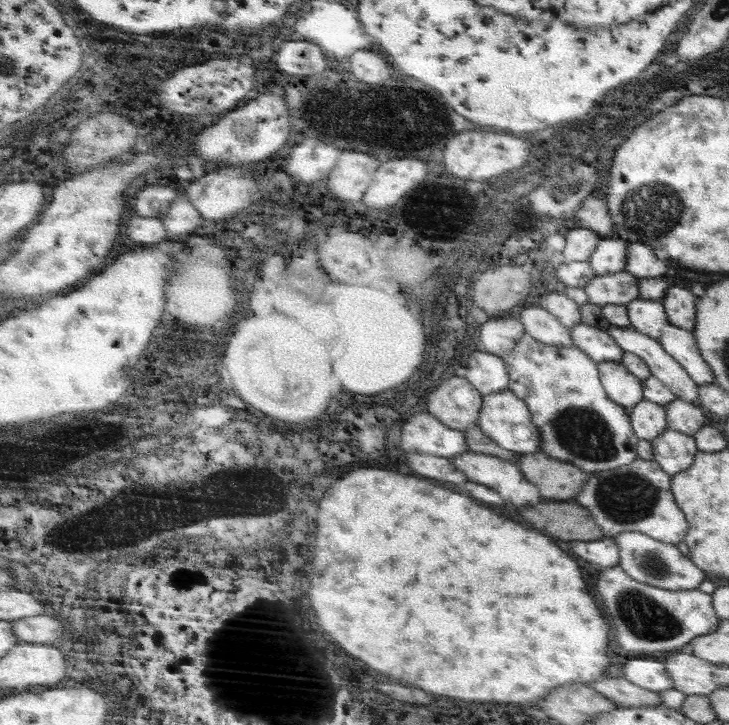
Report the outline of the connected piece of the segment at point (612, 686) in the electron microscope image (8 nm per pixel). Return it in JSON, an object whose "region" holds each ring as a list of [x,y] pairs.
{"region":[[[597,678],[589,682],[593,690],[603,694],[607,700],[611,700],[615,706],[659,706],[657,692],[643,690],[639,686],[633,686],[625,678]]]}

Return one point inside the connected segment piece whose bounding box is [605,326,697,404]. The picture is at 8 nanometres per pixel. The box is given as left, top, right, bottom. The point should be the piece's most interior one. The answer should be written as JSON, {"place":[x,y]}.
{"place":[660,365]}

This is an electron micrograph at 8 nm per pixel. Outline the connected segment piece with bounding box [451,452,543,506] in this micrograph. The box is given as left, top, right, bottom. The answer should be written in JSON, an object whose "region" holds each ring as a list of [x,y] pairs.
{"region":[[[465,452],[451,458],[451,462],[469,478],[469,482],[479,482],[495,488],[505,500],[515,506],[525,506],[531,502],[539,504],[543,500],[541,490],[521,474],[523,470],[515,462],[477,452]]]}

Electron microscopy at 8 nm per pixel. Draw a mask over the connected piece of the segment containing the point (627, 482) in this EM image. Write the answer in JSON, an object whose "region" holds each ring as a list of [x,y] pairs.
{"region":[[[635,458],[627,466],[587,474],[587,480],[577,496],[573,496],[573,502],[591,514],[593,524],[605,538],[615,538],[623,532],[639,532],[647,538],[673,546],[685,540],[687,524],[679,508],[673,504],[671,476],[665,474],[653,460]]]}

